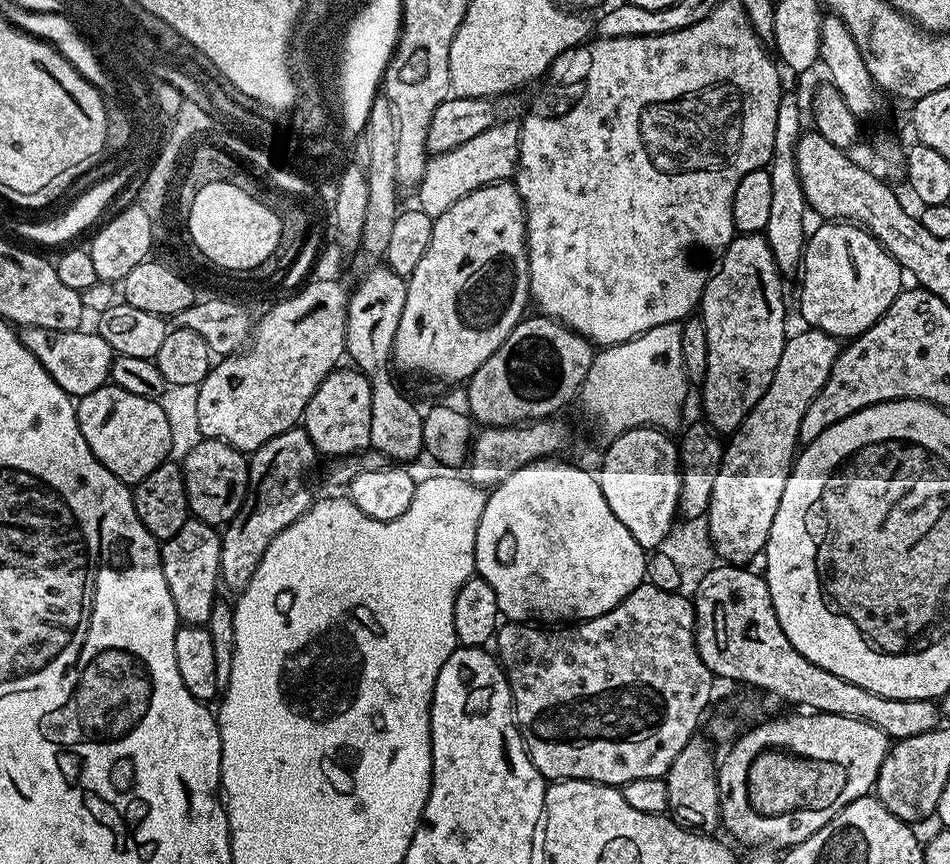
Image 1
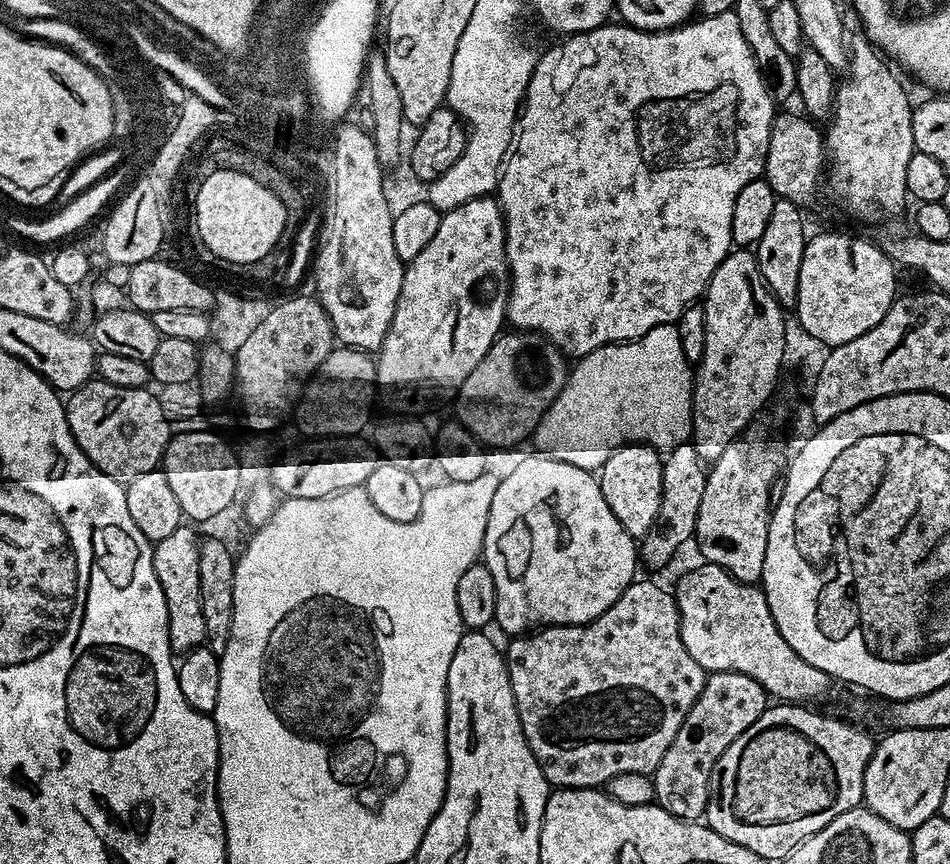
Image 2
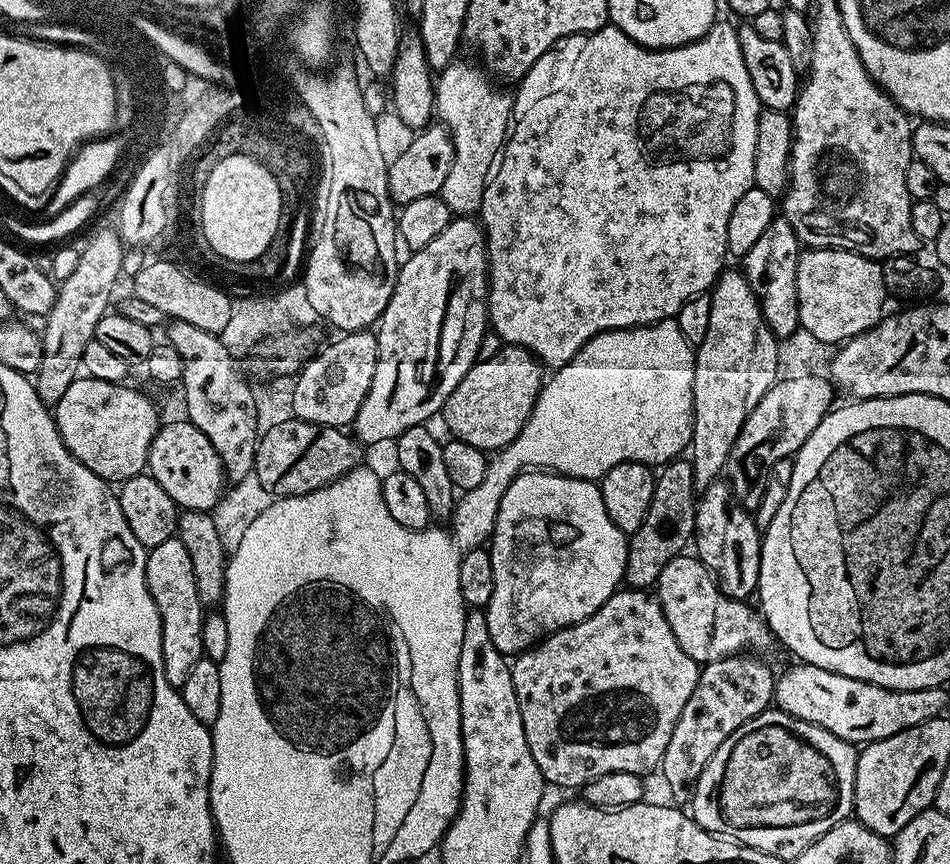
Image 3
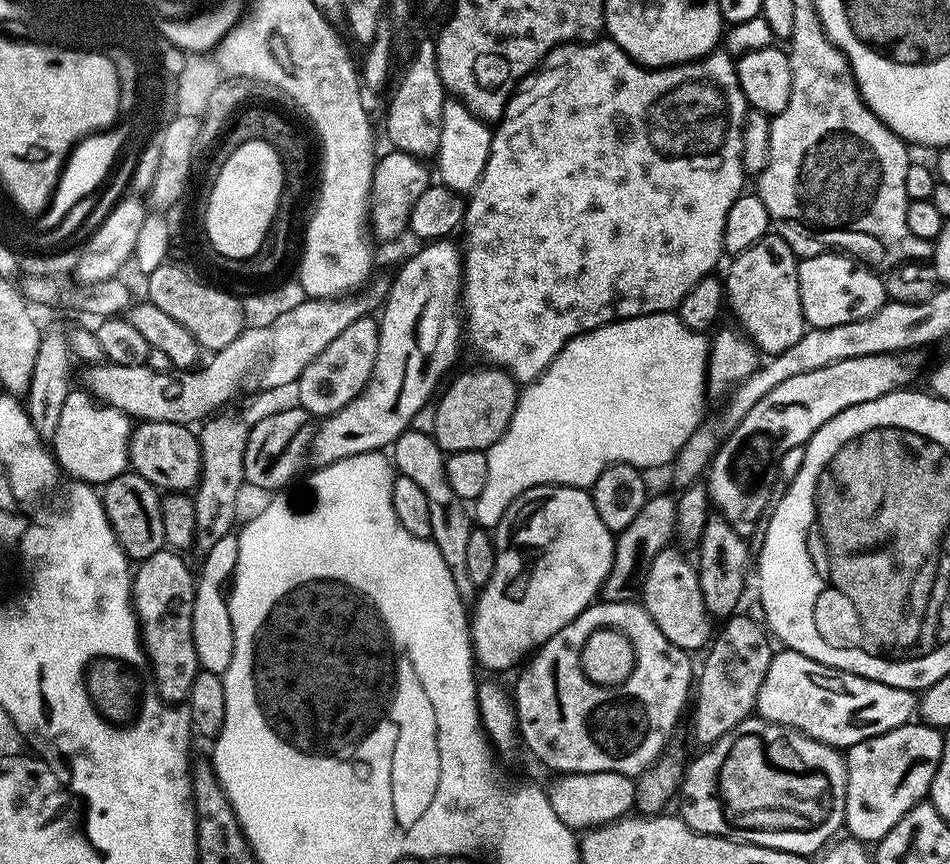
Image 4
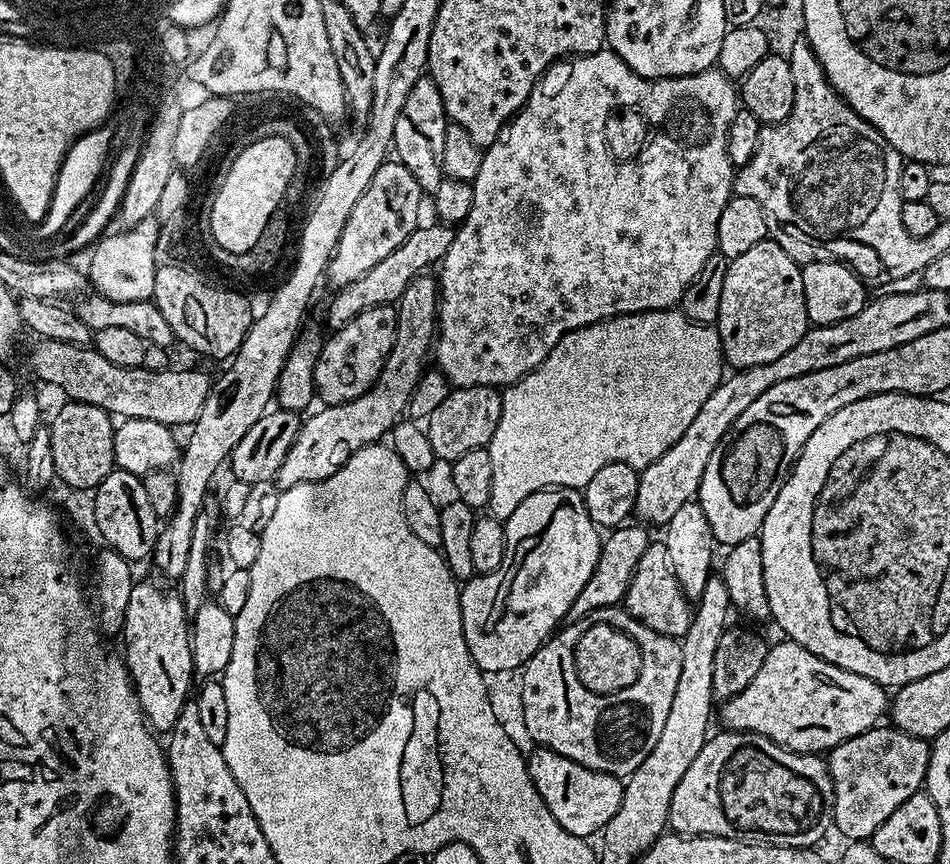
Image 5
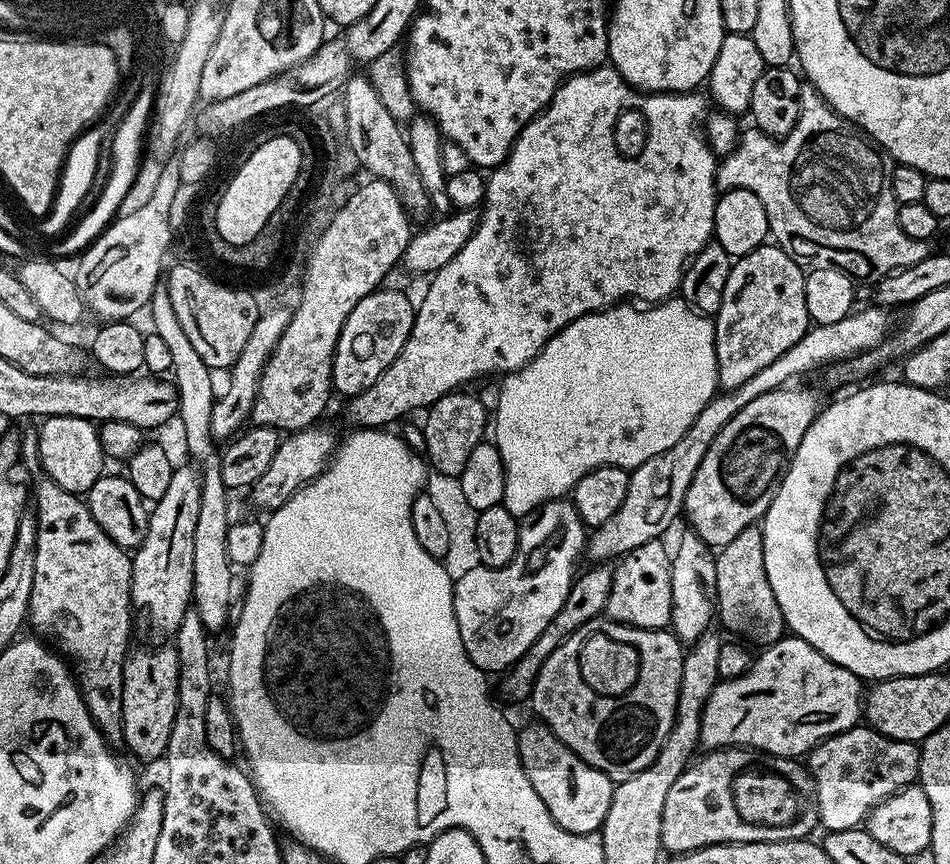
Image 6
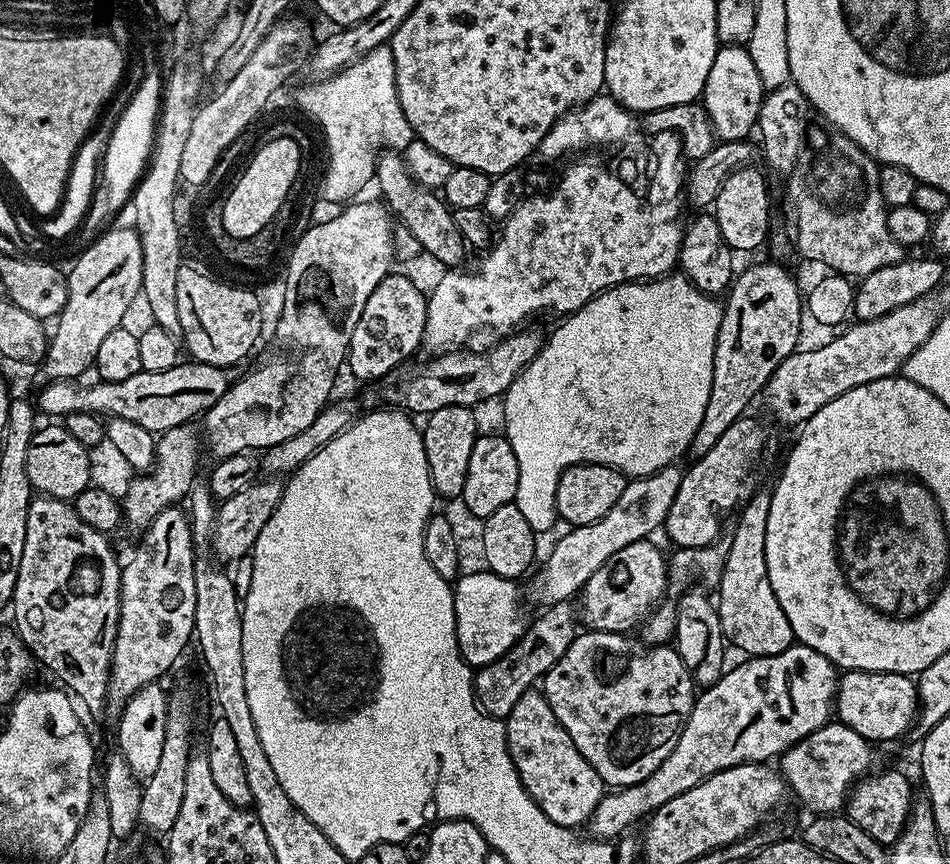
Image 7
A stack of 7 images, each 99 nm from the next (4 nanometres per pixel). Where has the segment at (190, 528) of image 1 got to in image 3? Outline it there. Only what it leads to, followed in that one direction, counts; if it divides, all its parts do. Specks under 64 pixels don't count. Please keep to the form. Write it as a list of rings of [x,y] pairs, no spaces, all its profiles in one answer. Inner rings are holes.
[[[173,538],[154,546],[148,553],[146,562],[146,586],[154,598],[154,602],[160,611],[162,622],[162,654],[164,655],[164,669],[168,671],[168,680],[176,688],[184,685],[184,676],[188,672],[189,662],[201,659],[203,640],[200,635],[203,632],[205,609],[198,598],[198,586],[194,582],[194,566],[190,563],[190,553],[186,546],[182,546],[179,538]]]

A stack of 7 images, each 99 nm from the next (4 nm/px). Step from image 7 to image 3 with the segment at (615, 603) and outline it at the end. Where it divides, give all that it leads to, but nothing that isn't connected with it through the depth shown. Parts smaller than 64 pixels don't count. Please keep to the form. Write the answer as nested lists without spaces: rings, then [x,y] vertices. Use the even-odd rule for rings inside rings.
[[[681,554],[666,562],[662,574],[658,574],[656,579],[654,594],[660,599],[660,605],[666,614],[666,622],[670,622],[670,630],[674,630],[674,638],[678,638],[678,646],[682,646],[682,650],[686,650],[686,654],[690,654],[690,658],[694,658],[701,666],[718,658],[747,652],[764,658],[767,657],[766,654],[771,650],[772,644],[774,645],[772,632],[764,623],[761,613],[753,605],[752,609],[751,603],[732,600],[722,594],[720,587],[716,585],[716,580],[712,577],[711,570],[695,554]]]

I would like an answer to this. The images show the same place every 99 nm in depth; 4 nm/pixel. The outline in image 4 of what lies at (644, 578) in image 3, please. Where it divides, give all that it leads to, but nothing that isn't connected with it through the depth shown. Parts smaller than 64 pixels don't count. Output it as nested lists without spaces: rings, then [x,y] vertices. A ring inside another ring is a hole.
[[[653,495],[630,522],[630,526],[616,536],[616,549],[614,550],[614,562],[610,574],[606,578],[602,589],[604,600],[636,600],[642,592],[642,581],[646,571],[646,565],[651,562],[660,551],[669,547],[677,535],[676,530],[676,502],[670,495]]]

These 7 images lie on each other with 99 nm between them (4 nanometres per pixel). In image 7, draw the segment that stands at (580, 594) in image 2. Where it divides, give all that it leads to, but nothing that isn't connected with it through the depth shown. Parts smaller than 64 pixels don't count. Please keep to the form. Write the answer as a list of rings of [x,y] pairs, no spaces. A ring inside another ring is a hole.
[[[487,570],[461,575],[455,581],[454,622],[456,641],[462,658],[472,669],[484,668],[490,662],[502,658],[518,638],[522,638],[526,627],[524,608],[520,605],[520,587],[515,580],[507,580]]]

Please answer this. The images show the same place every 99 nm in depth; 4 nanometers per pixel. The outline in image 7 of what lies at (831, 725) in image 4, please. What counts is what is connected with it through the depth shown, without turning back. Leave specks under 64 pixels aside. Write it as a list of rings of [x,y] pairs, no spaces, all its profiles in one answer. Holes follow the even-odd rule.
[[[796,642],[792,647],[782,650],[782,654],[753,656],[741,661],[737,668],[729,667],[718,682],[714,682],[697,695],[696,705],[692,708],[690,718],[678,738],[678,746],[670,750],[666,762],[662,762],[662,766],[658,766],[658,770],[654,770],[650,778],[631,784],[628,788],[609,791],[601,798],[586,823],[587,830],[592,831],[589,833],[595,839],[601,842],[615,841],[617,837],[631,829],[628,828],[631,824],[636,823],[640,818],[642,820],[651,816],[658,806],[670,802],[670,798],[678,798],[678,794],[686,794],[686,790],[698,786],[706,778],[727,768],[739,764],[768,762],[771,761],[771,756],[772,759],[778,758],[790,746],[814,734],[814,730],[818,730],[833,719],[838,669],[822,654],[807,648],[805,644]]]

